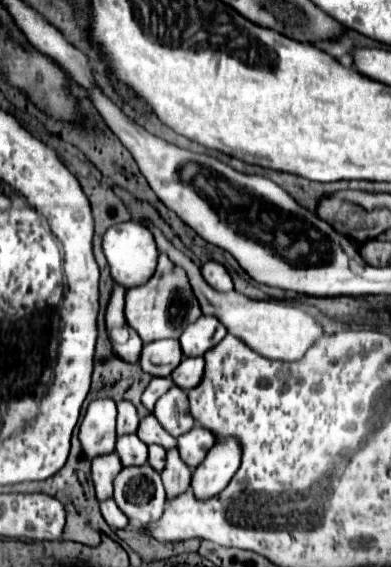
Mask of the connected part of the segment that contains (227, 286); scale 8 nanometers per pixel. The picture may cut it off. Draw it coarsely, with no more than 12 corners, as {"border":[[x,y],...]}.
{"border":[[217,262],[201,266],[201,274],[217,292],[231,292],[233,282]]}

